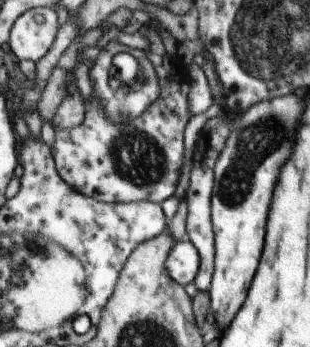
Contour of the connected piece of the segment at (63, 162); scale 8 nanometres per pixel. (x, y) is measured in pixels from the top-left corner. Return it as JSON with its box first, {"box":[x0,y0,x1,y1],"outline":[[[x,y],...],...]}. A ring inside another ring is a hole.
{"box":[53,24,192,204],"outline":[[[144,24],[138,31],[148,39],[145,54],[154,66],[159,81],[159,95],[150,111],[134,121],[115,122],[105,114],[101,101],[95,97],[95,87],[89,74],[94,61],[77,61],[73,67],[75,87],[85,103],[84,121],[75,128],[55,130],[53,155],[57,170],[71,188],[99,202],[122,203],[149,201],[161,204],[177,190],[181,169],[185,166],[185,127],[192,117],[188,94],[190,76],[187,66],[173,59],[162,44],[160,35]]]}

